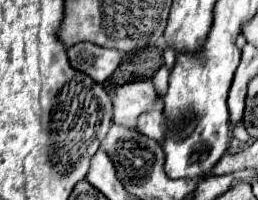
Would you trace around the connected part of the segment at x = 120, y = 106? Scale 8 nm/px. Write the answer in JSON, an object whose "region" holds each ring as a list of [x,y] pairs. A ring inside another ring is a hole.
{"region":[[[151,80],[125,82],[109,90],[113,104],[113,124],[133,128],[143,110],[147,110],[159,96],[151,84]]]}

